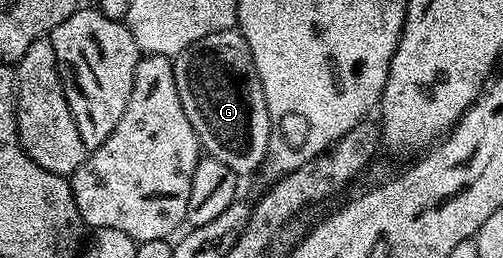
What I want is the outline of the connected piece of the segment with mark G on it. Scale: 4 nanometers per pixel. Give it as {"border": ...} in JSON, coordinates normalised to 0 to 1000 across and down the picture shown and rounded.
{"border":[[[467,109],[433,120],[425,136],[410,136],[402,151],[388,159],[378,182],[364,190],[364,198],[346,225],[342,271],[346,275],[346,322],[354,337],[354,384],[362,384],[362,430],[370,430],[370,461],[378,461],[378,492],[386,492],[404,589],[416,609],[429,609],[441,632],[449,632],[449,647],[457,647],[471,678],[501,671],[507,655],[511,667],[511,659],[523,643],[525,612],[533,601],[537,446],[529,430],[529,368],[521,353],[521,322],[513,306],[513,275],[505,260],[505,229],[497,213],[497,182],[489,167],[489,151]]]}

